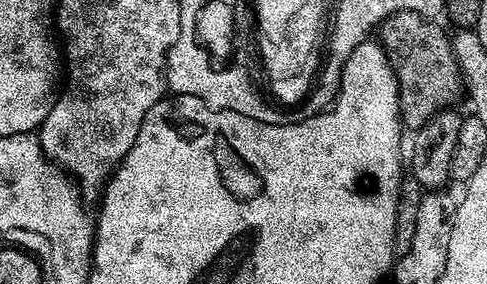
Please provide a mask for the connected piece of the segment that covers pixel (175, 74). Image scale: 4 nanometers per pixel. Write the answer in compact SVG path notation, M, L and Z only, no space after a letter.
M185 23L181 27L181 38L173 46L167 58L167 85L174 94L191 93L200 95L209 102L213 109L226 109L235 111L239 115L247 115L259 123L271 123L272 125L290 125L299 123L303 119L311 119L311 111L307 111L306 105L300 107L278 108L276 104L268 105L257 94L257 89L237 69L225 69L229 67L215 67L215 62L197 40L197 31L192 24Z

